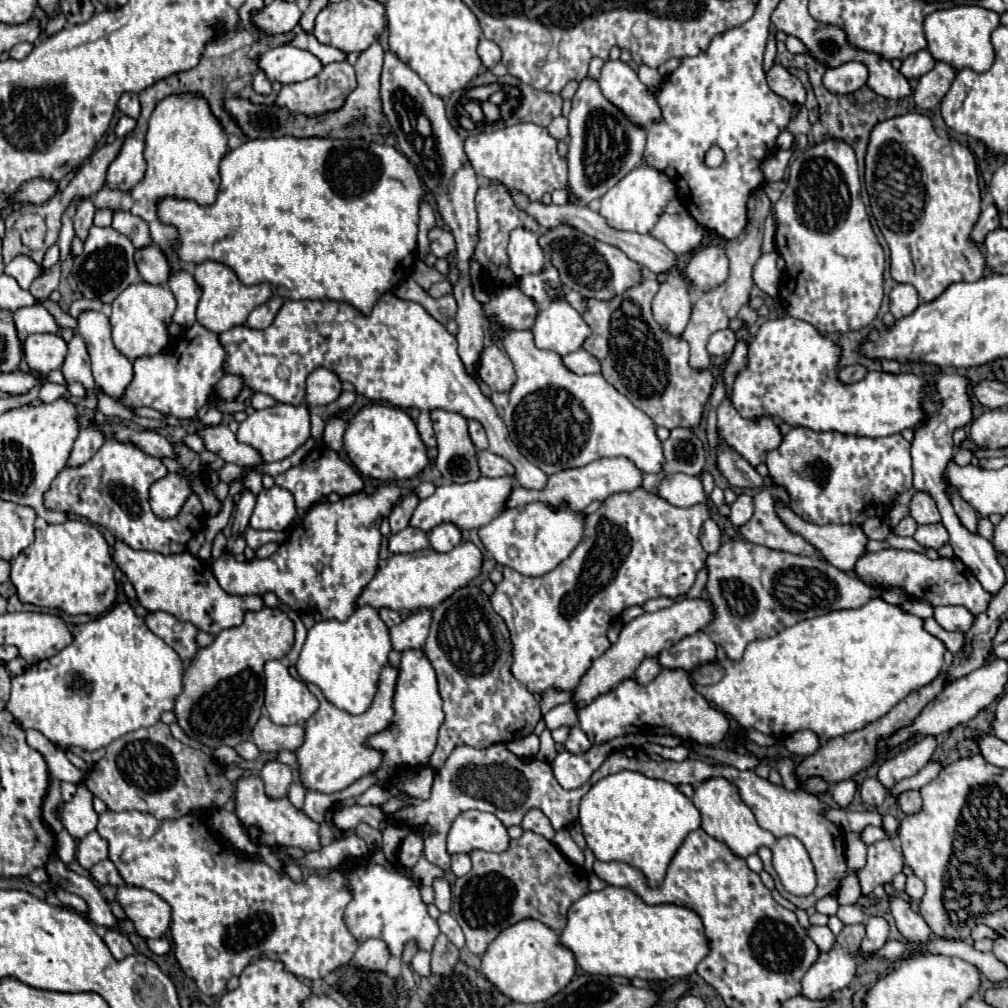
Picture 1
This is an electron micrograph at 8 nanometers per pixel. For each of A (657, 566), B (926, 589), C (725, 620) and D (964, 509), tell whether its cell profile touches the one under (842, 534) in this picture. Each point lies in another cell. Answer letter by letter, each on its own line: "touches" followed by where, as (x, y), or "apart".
A: apart
B: touches (858, 560)
C: touches (833, 565)
D: apart

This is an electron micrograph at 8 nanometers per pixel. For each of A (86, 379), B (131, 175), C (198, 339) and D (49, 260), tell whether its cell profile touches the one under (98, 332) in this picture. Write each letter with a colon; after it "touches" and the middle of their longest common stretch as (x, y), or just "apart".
A: touches (89, 358)
B: apart
C: touches (129, 383)
D: apart

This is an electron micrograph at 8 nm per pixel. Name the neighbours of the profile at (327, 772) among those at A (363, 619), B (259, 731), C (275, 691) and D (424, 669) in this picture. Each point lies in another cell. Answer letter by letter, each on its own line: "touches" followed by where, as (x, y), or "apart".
A: touches (341, 709)
B: touches (302, 738)
C: touches (316, 699)
D: touches (385, 727)

